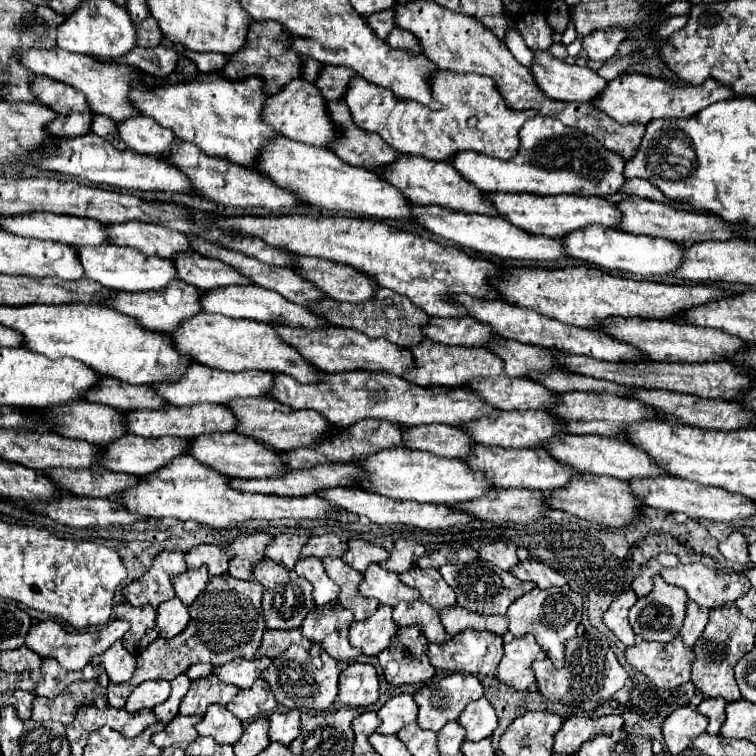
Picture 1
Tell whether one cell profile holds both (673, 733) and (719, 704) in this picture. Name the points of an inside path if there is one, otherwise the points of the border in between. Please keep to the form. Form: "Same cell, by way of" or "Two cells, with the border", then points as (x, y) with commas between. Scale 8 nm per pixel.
Two cells, with the border (698, 708), (698, 711), (702, 715), (708, 717), (709, 719), (709, 725), (706, 729), (706, 732)

